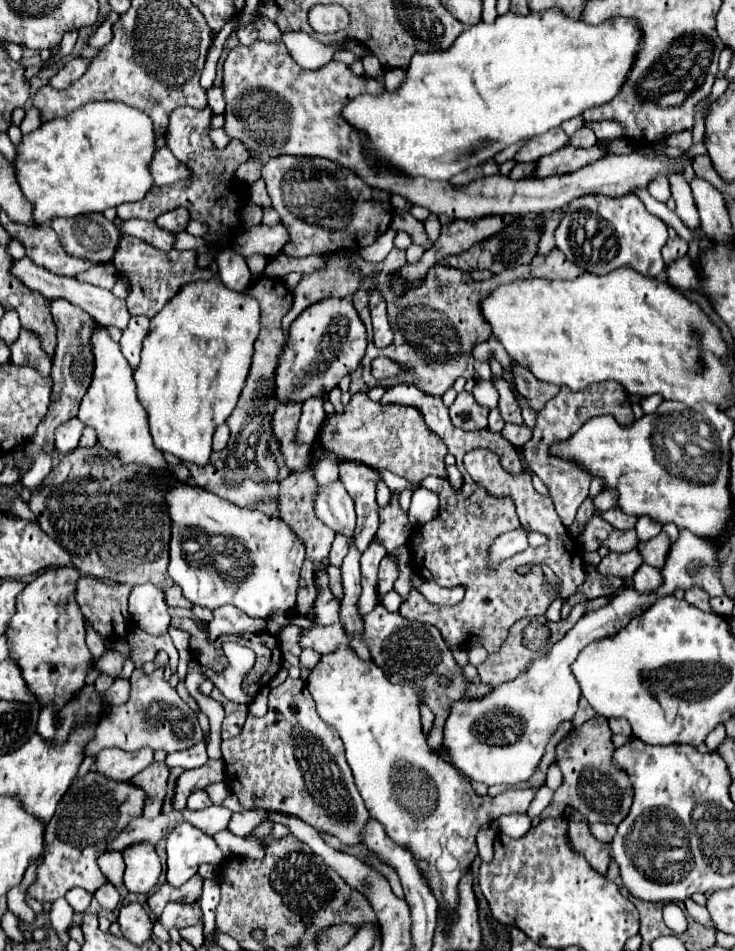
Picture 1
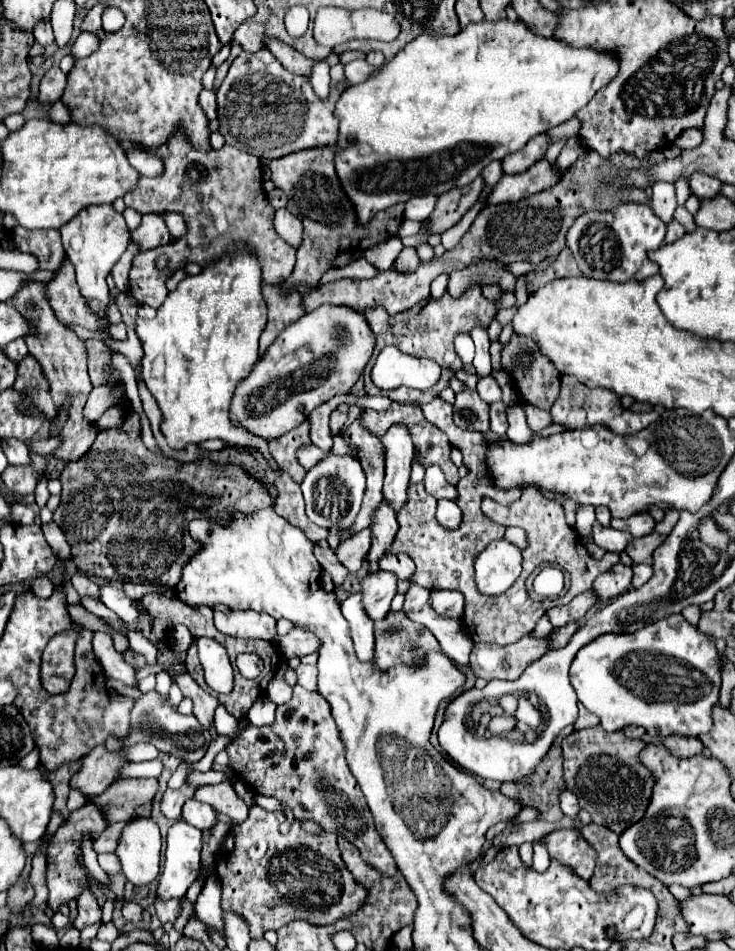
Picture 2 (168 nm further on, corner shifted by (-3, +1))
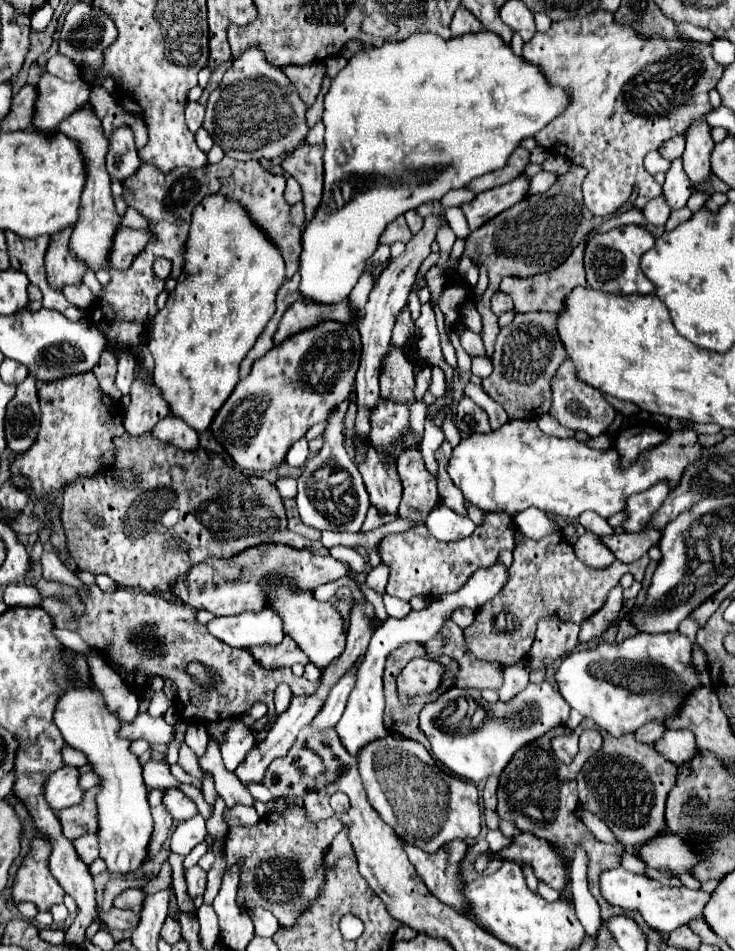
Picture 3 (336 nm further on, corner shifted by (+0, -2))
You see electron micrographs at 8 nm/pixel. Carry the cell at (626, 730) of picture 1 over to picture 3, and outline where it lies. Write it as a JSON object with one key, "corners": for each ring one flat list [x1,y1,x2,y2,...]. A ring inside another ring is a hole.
{"corners":[[649,722,649,724,645,724,643,728,635,730,635,738,637,738,639,742,653,744,655,740,659,740,659,738,663,736,663,732,665,732,665,726,663,726,663,724,659,724,659,722]]}

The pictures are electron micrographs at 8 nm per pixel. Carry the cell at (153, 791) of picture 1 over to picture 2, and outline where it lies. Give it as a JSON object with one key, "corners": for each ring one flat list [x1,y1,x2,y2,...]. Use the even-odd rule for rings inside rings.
{"corners":[[116,779,102,795,94,797,92,803,102,811,108,825,112,825,138,815,150,815,156,789,156,779]]}

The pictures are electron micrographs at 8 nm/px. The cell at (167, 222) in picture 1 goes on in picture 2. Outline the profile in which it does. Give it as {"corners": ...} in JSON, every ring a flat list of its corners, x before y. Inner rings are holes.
{"corners":[[144,215,140,227,130,231,130,235,132,235,132,243,138,247,140,253,150,251,150,249,170,241,162,215]]}

